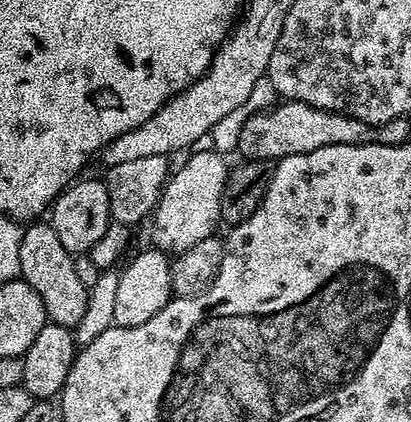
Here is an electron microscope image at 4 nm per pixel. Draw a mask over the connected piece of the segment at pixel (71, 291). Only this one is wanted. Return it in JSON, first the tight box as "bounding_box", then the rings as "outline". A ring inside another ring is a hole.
{"bounding_box":[19,223,88,328],"outline":[[[30,223],[22,231],[19,246],[20,277],[39,292],[43,300],[46,317],[60,326],[75,328],[83,318],[87,300],[88,287],[80,283],[74,266],[74,255],[67,252],[56,236],[52,225]]]}

